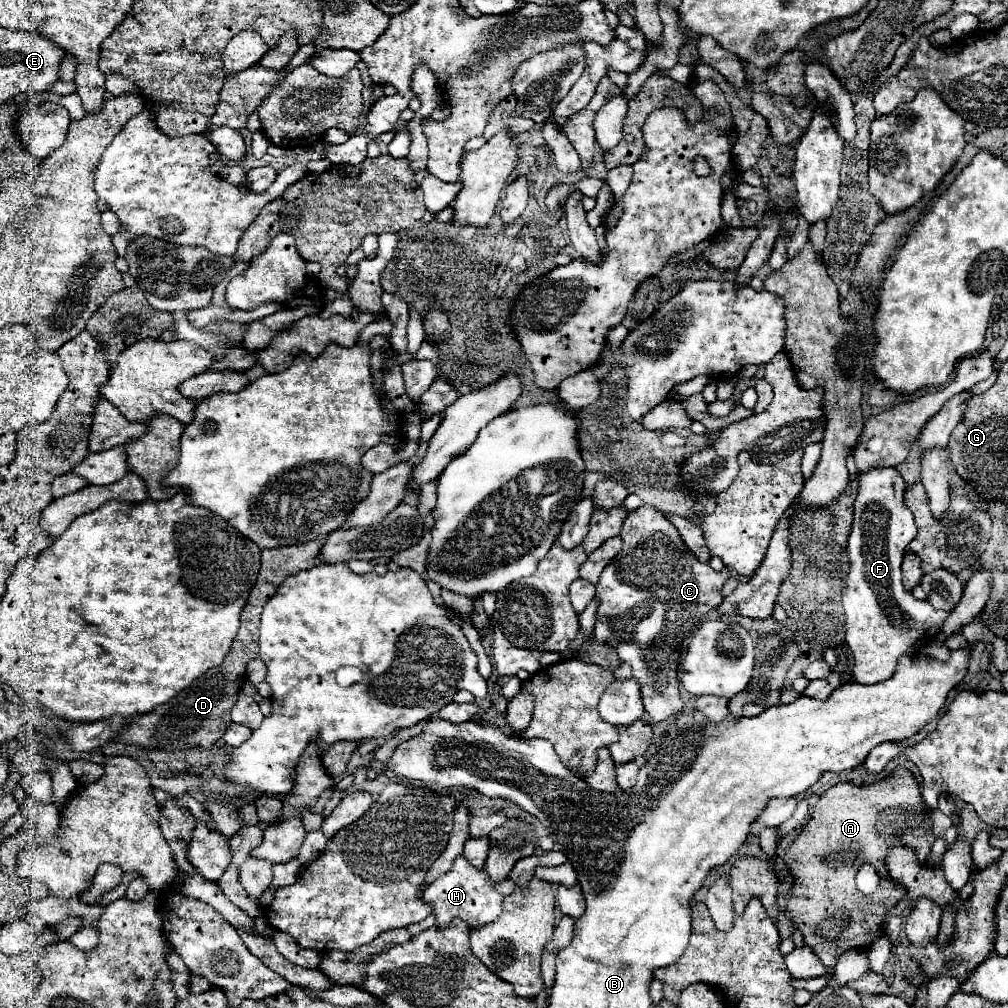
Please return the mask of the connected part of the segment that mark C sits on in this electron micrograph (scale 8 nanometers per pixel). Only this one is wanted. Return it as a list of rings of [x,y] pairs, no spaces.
[[[643,505],[631,511],[621,529],[623,549],[613,557],[613,561],[603,569],[601,581],[597,583],[597,597],[601,601],[599,615],[595,623],[595,639],[599,643],[609,643],[617,649],[619,659],[631,663],[633,677],[641,685],[643,705],[647,719],[657,723],[673,713],[683,709],[683,701],[679,697],[677,687],[677,665],[681,657],[681,645],[685,637],[695,631],[697,623],[719,603],[723,601],[721,589],[727,579],[727,569],[717,573],[707,563],[695,559],[695,555],[687,549],[685,541],[681,539],[675,525],[667,519],[663,511],[653,505]]]

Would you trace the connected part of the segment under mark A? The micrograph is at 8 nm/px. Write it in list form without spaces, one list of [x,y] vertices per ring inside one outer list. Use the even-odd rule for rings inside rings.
[[[897,767],[891,775],[871,785],[867,783],[855,785],[849,781],[837,783],[835,787],[827,789],[819,797],[813,811],[817,811],[817,817],[805,825],[805,829],[797,835],[797,839],[785,851],[785,857],[783,857],[797,879],[797,883],[791,889],[793,895],[789,897],[787,917],[803,933],[805,945],[809,945],[815,951],[815,955],[823,961],[823,965],[833,967],[847,949],[853,949],[853,947],[869,949],[873,941],[883,937],[883,923],[887,921],[889,911],[895,905],[899,905],[899,901],[905,895],[903,889],[899,889],[899,885],[895,885],[893,881],[887,881],[887,869],[883,869],[883,857],[889,847],[907,845],[909,849],[915,849],[919,859],[927,859],[935,841],[933,817],[931,817],[931,809],[921,799],[917,779],[905,767]],[[863,863],[873,865],[881,875],[881,883],[877,891],[871,895],[863,895],[855,885],[855,875]]]

